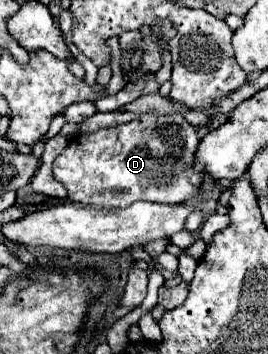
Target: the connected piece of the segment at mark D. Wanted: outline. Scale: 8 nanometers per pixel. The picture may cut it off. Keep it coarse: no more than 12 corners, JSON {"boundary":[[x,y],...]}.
{"boundary":[[178,115],[74,137],[54,177],[86,205],[176,205],[198,129]]}

